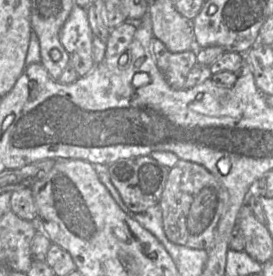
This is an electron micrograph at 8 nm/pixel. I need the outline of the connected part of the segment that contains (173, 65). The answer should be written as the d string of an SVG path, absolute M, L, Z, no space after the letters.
M153 39L151 51L169 86L175 90L184 88L188 74L198 64L196 51L172 53L157 39Z

